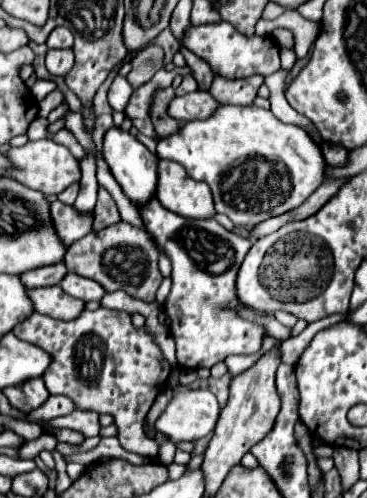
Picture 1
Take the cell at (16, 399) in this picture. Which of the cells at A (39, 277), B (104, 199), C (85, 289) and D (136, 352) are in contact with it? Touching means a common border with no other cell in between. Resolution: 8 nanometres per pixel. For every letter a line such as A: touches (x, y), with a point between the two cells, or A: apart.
A: apart
B: apart
C: apart
D: touches (45, 385)

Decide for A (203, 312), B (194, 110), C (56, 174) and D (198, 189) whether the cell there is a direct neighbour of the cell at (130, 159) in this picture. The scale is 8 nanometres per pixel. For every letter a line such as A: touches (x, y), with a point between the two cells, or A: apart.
A: touches (146, 200)
B: apart
C: apart
D: touches (156, 176)

